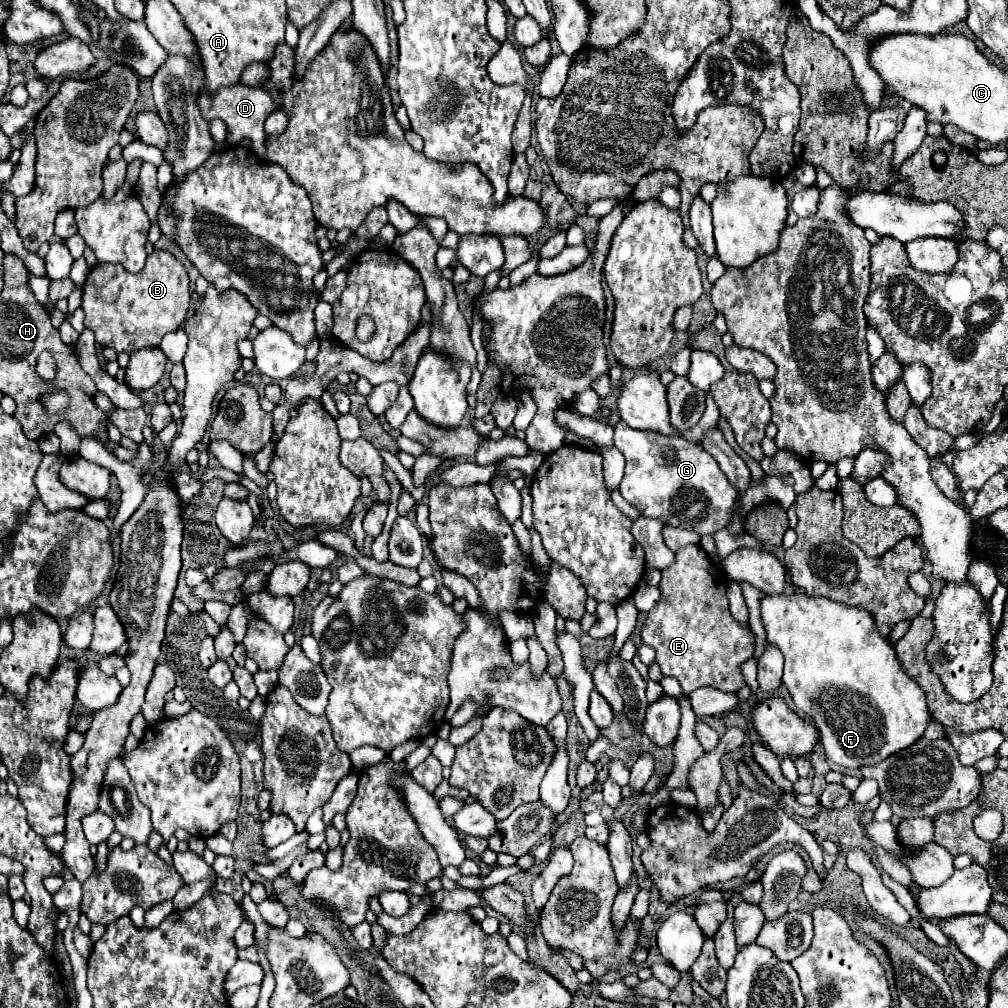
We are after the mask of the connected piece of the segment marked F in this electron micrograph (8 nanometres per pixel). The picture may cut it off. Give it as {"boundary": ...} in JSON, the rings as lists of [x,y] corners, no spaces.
{"boundary":[[[806,594],[764,596],[760,606],[768,642],[784,656],[782,684],[790,692],[796,708],[814,720],[820,744],[832,762],[850,770],[872,766],[922,738],[930,720],[924,690],[904,676],[894,646],[888,644],[888,638],[878,636],[876,624],[868,612],[836,604],[828,598],[810,598]]]}

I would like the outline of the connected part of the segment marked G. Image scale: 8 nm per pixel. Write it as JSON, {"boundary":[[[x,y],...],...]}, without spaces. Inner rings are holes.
{"boundary":[[[618,422],[614,426],[614,446],[624,454],[626,458],[626,468],[624,468],[624,478],[620,482],[620,494],[626,502],[630,502],[642,516],[646,518],[656,518],[662,524],[668,526],[680,526],[680,528],[692,528],[698,534],[714,534],[722,528],[726,528],[734,516],[746,518],[748,512],[762,504],[780,504],[784,510],[788,510],[794,504],[796,492],[794,492],[794,478],[786,474],[784,478],[780,476],[764,476],[764,480],[756,482],[750,480],[750,486],[746,492],[738,492],[726,478],[726,474],[720,470],[716,460],[704,452],[698,444],[688,442],[678,436],[662,436],[660,432],[654,430],[636,430],[630,428],[624,422]]]}

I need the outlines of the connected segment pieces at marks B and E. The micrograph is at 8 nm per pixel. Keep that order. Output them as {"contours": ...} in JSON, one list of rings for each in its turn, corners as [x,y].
{"contours":[[[[154,250],[142,272],[130,274],[120,264],[96,264],[96,268],[90,270],[84,286],[82,286],[82,310],[86,314],[84,326],[90,328],[96,336],[96,344],[104,344],[114,348],[116,352],[132,354],[142,348],[156,348],[160,340],[168,334],[178,330],[188,312],[190,312],[190,286],[188,286],[188,274],[184,266],[164,250]]],[[[684,546],[676,550],[676,560],[662,570],[658,586],[660,600],[646,614],[640,638],[656,650],[656,664],[662,674],[676,678],[684,694],[702,686],[736,694],[746,686],[740,664],[754,654],[754,634],[748,626],[742,626],[732,618],[726,584],[728,578],[724,572],[700,546]]]]}

